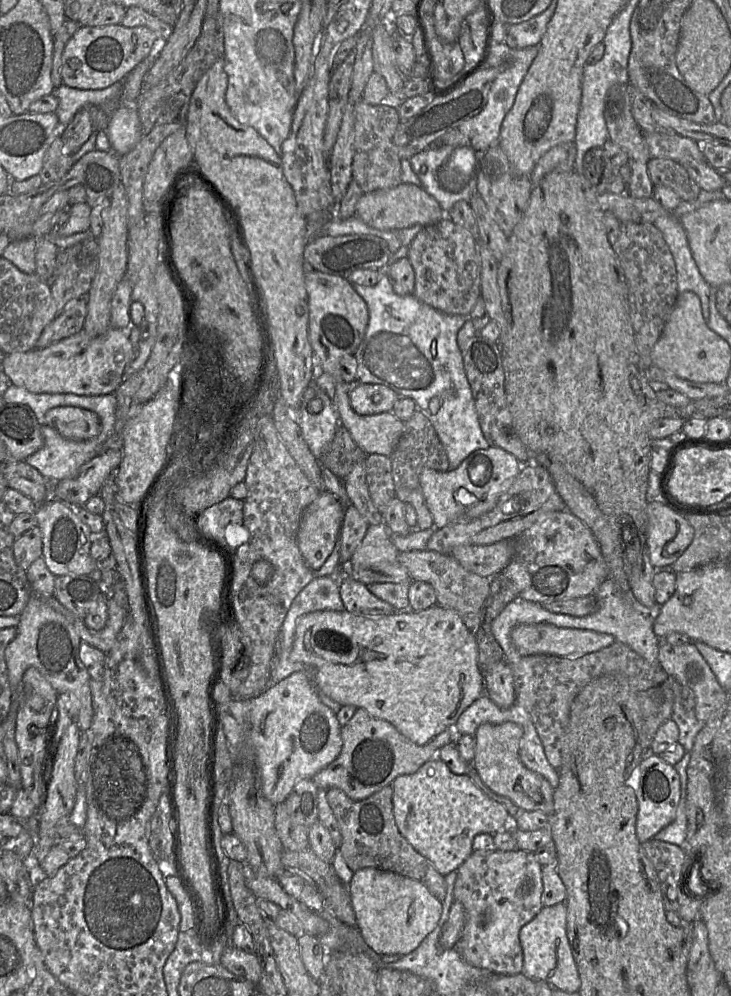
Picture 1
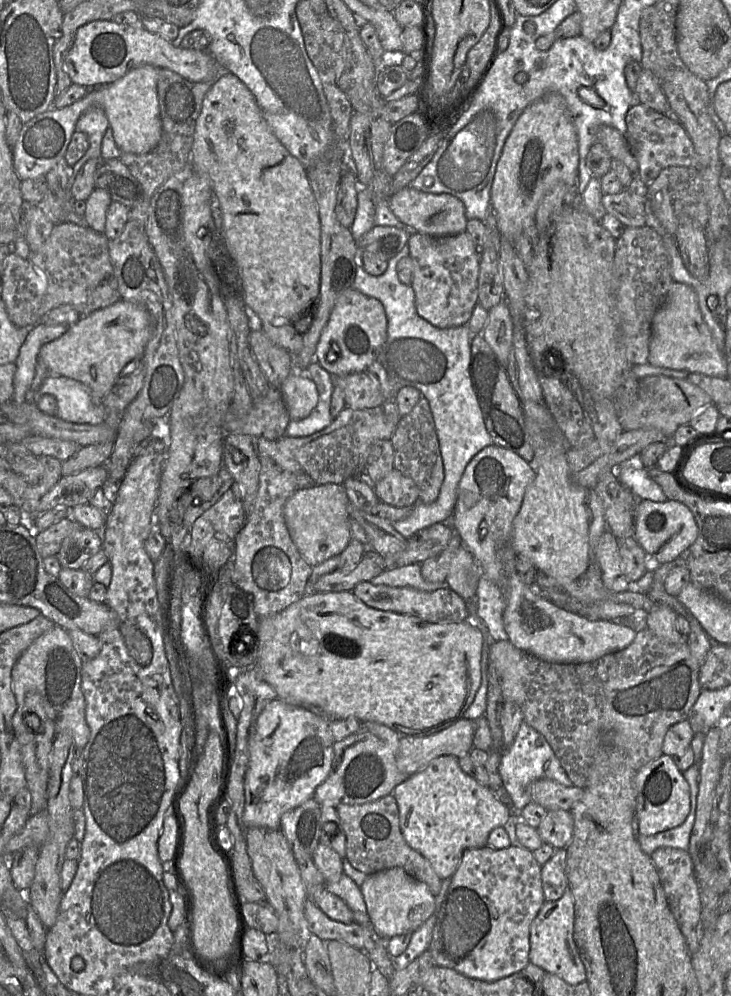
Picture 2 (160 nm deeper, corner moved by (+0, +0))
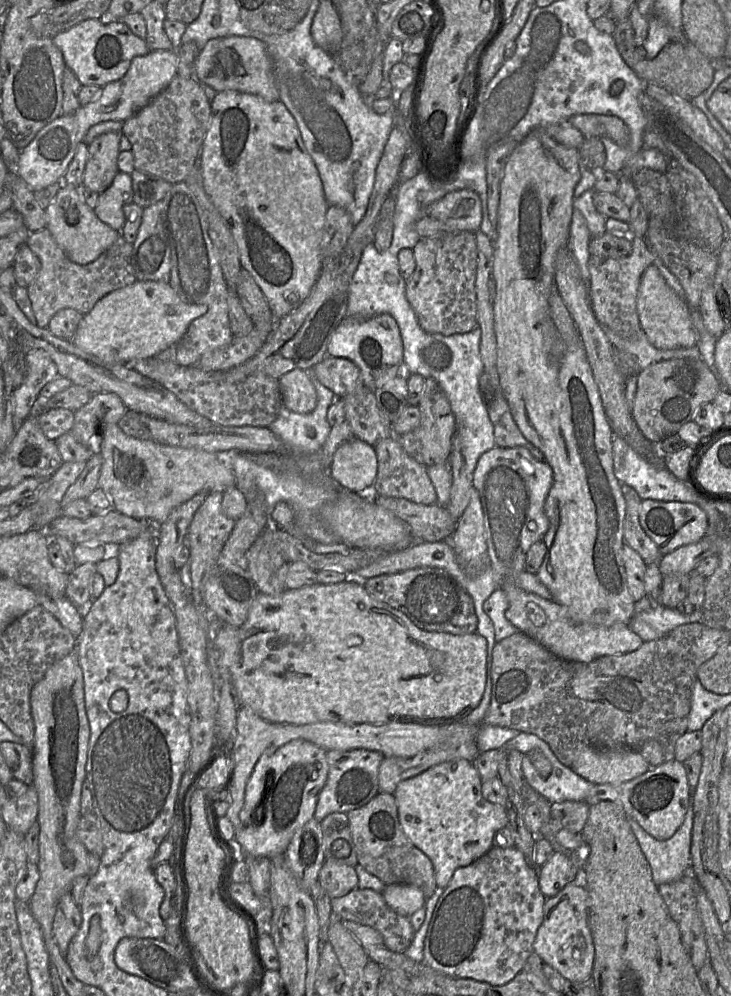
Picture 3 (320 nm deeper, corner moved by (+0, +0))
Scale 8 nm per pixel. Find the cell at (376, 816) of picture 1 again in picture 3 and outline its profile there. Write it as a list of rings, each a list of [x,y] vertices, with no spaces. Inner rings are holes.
[[[378,793],[364,806],[346,813],[358,864],[385,885],[407,884],[418,887],[429,899],[437,889],[430,859],[406,837],[398,820],[393,794]]]

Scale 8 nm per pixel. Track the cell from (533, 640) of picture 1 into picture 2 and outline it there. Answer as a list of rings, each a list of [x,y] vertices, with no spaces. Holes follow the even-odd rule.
[[[491,444],[479,451],[468,463],[458,485],[458,498],[448,520],[462,544],[472,553],[481,572],[500,588],[506,607],[503,623],[508,640],[518,649],[549,663],[587,663],[607,654],[627,648],[636,637],[636,631],[615,620],[588,619],[558,607],[534,586],[526,585],[516,571],[517,554],[513,548],[513,521],[518,514],[525,491],[536,476],[534,466],[515,452]]]

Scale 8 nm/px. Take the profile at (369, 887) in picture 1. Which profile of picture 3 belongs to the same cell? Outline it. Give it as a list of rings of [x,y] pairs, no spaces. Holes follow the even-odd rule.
[[[407,884],[386,885],[381,894],[393,911],[405,917],[424,907],[427,900],[418,887]]]

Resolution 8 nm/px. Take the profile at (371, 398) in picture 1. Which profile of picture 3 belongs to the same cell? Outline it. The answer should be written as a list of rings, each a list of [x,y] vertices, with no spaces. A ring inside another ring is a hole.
[[[327,355],[309,371],[312,371],[337,399],[344,398],[359,387],[365,387],[359,368],[346,358]]]

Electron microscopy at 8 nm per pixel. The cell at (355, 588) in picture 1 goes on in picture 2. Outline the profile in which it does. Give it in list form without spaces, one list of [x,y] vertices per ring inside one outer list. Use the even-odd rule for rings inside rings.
[[[363,581],[354,587],[352,592],[359,600],[371,608],[412,615],[431,623],[460,623],[466,621],[469,616],[469,609],[465,600],[449,587],[427,592],[412,587],[373,585],[369,581]]]

